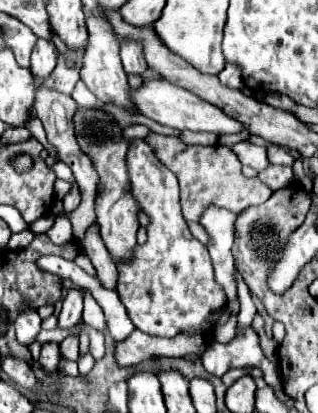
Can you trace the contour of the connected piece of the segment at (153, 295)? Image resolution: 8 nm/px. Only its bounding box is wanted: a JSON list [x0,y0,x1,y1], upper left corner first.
[117,138,227,336]

